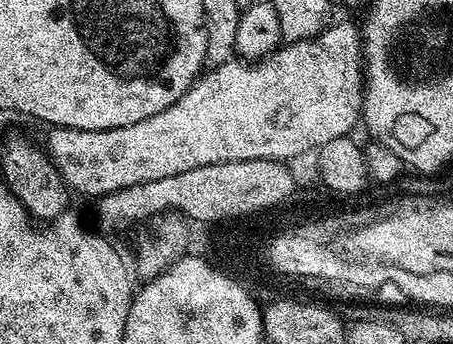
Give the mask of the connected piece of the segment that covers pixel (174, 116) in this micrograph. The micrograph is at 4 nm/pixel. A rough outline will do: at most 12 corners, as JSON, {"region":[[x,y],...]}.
{"region":[[360,28],[210,68],[170,109],[50,128],[100,199],[220,161],[289,163],[363,117]]}

